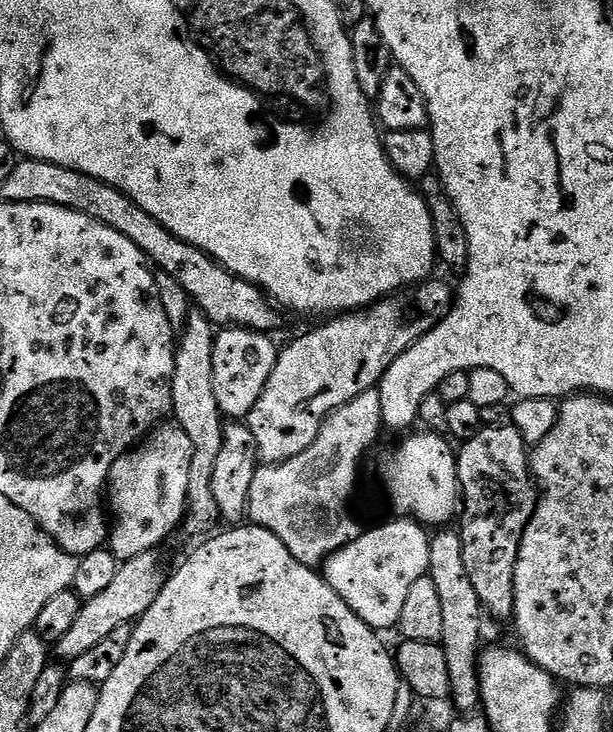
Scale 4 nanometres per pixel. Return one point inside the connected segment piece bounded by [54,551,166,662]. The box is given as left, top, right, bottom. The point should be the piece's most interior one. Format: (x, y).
(137, 581)

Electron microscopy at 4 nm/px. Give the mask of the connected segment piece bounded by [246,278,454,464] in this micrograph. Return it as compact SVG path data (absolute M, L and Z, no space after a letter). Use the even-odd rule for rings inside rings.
M436 279L423 281L413 291L417 291L412 300L420 315L413 320L403 320L403 306L395 304L395 299L385 298L363 310L337 315L324 322L329 324L279 349L264 393L254 402L246 417L250 434L254 434L256 455L264 464L281 464L307 450L314 438L318 438L318 430L330 413L358 398L358 394L373 391L384 372L390 370L394 358L406 354L418 338L446 318L454 303L454 288L446 281Z

